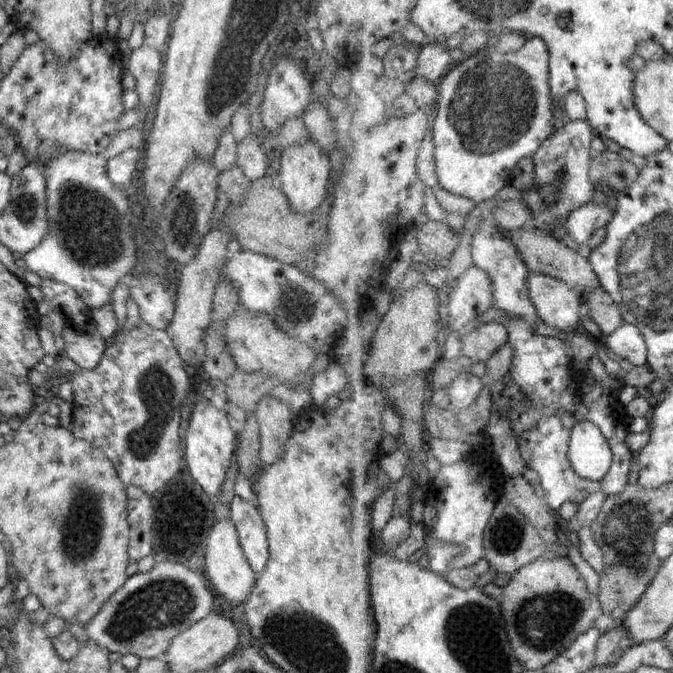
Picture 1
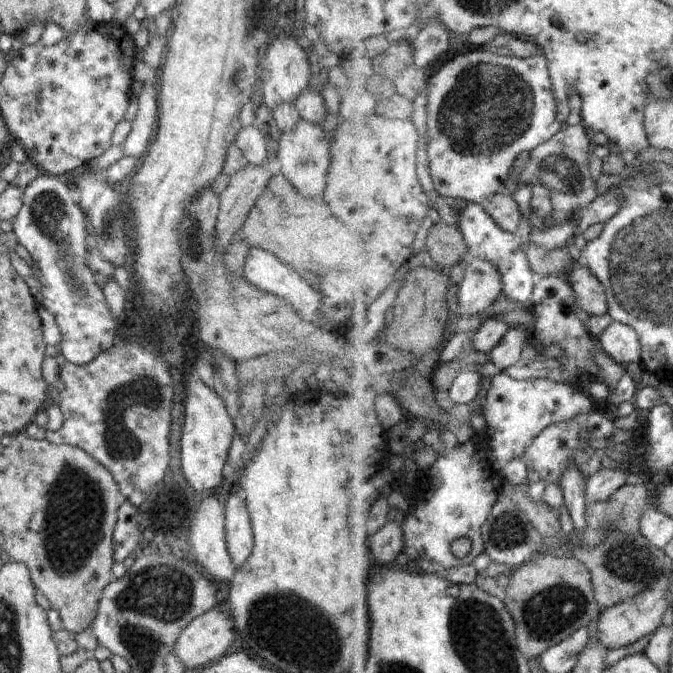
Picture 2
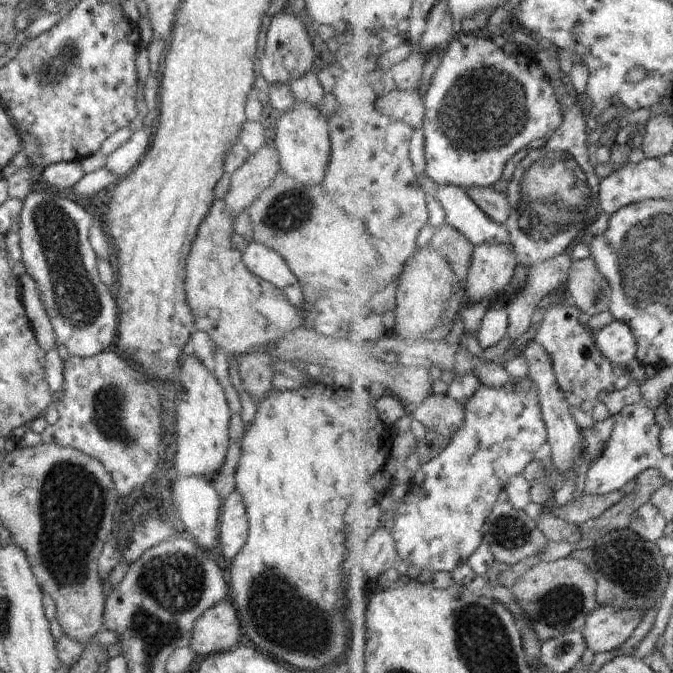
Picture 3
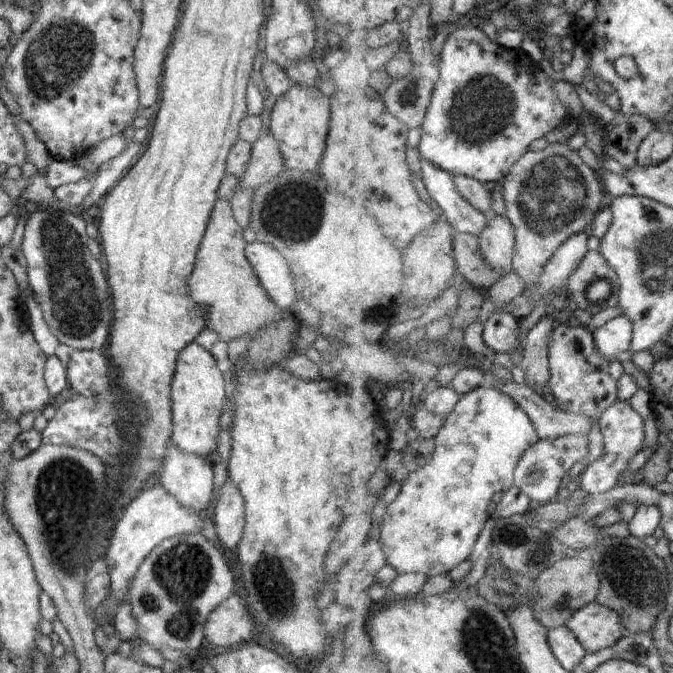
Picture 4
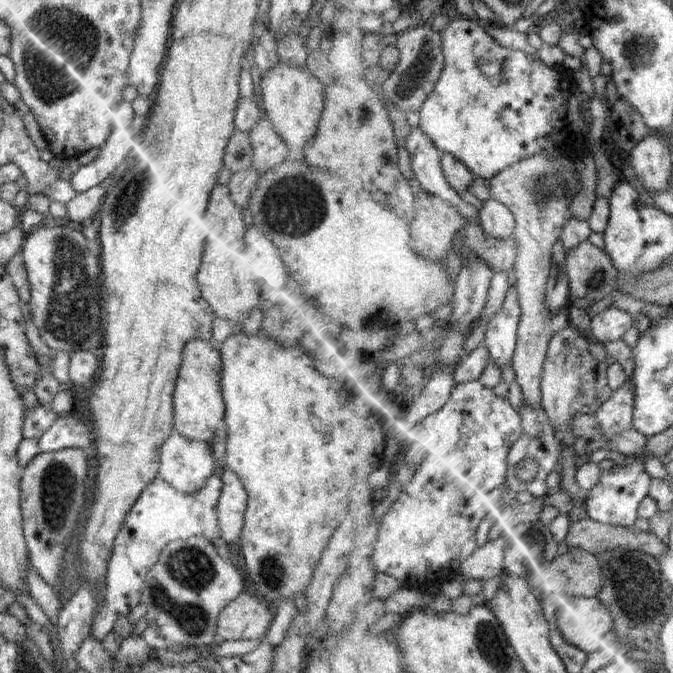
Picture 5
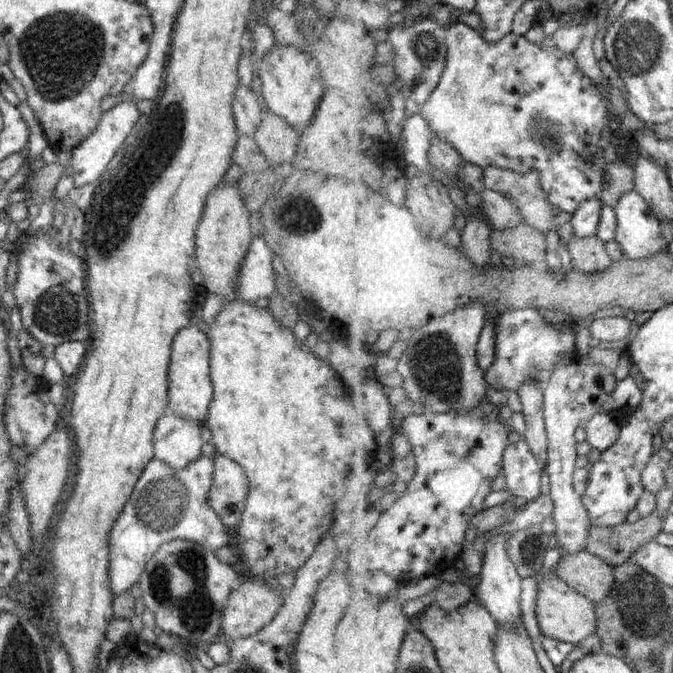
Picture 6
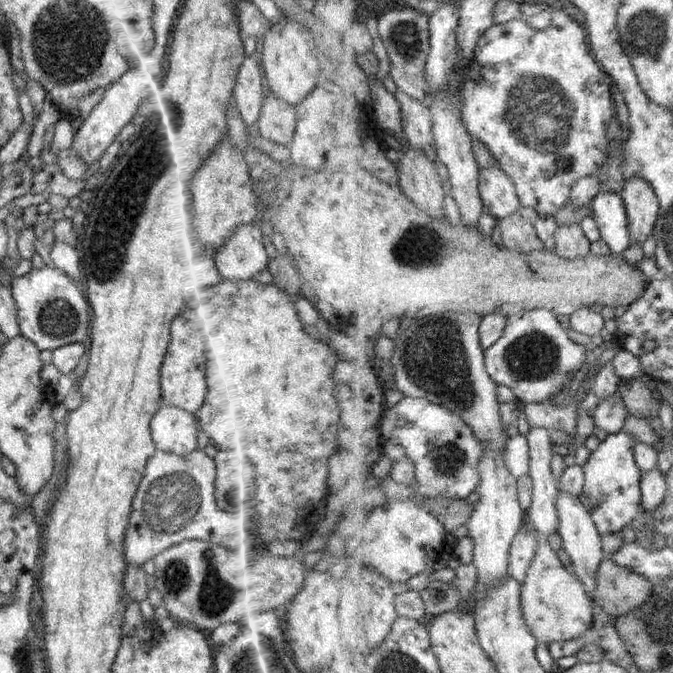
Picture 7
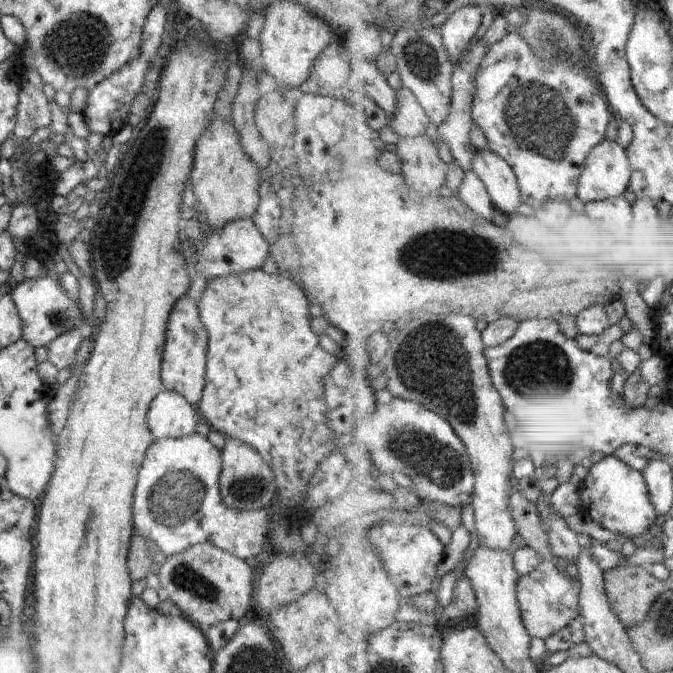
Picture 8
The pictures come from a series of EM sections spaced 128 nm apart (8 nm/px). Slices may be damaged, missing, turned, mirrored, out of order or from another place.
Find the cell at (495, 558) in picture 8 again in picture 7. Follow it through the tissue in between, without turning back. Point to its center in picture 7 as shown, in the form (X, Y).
(504, 632)

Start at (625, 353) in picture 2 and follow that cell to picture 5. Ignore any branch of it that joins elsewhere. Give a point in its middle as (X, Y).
(611, 326)

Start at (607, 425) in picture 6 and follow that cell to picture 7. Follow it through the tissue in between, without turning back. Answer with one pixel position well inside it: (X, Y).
(611, 416)

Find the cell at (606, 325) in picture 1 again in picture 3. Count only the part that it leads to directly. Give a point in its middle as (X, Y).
(588, 289)

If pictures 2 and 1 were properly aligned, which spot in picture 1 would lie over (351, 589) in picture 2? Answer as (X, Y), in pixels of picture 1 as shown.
(354, 588)

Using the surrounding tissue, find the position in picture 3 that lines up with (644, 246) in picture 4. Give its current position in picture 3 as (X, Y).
(644, 246)

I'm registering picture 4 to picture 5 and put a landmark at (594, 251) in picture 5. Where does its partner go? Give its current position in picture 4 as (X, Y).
(597, 254)

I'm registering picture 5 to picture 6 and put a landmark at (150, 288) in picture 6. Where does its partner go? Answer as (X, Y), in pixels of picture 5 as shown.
(153, 288)

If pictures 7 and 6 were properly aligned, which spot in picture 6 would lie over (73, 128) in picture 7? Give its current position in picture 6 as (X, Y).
(72, 136)

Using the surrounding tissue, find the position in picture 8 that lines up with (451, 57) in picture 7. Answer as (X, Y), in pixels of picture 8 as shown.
(466, 70)

